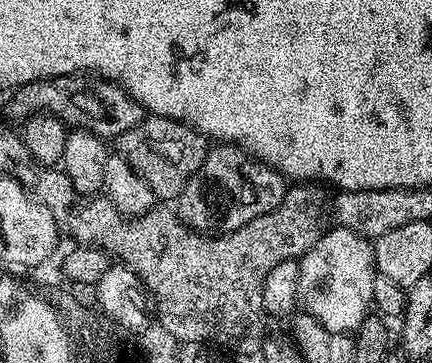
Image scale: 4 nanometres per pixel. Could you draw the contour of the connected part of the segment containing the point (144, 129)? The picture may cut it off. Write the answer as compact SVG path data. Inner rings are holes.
M152 114L146 115L131 130L116 137L116 151L145 179L150 181L154 197L161 202L173 202L180 196L183 186L203 166L209 153L210 141L201 132L196 132L178 120L163 118ZM117 144L117 148L116 148Z

